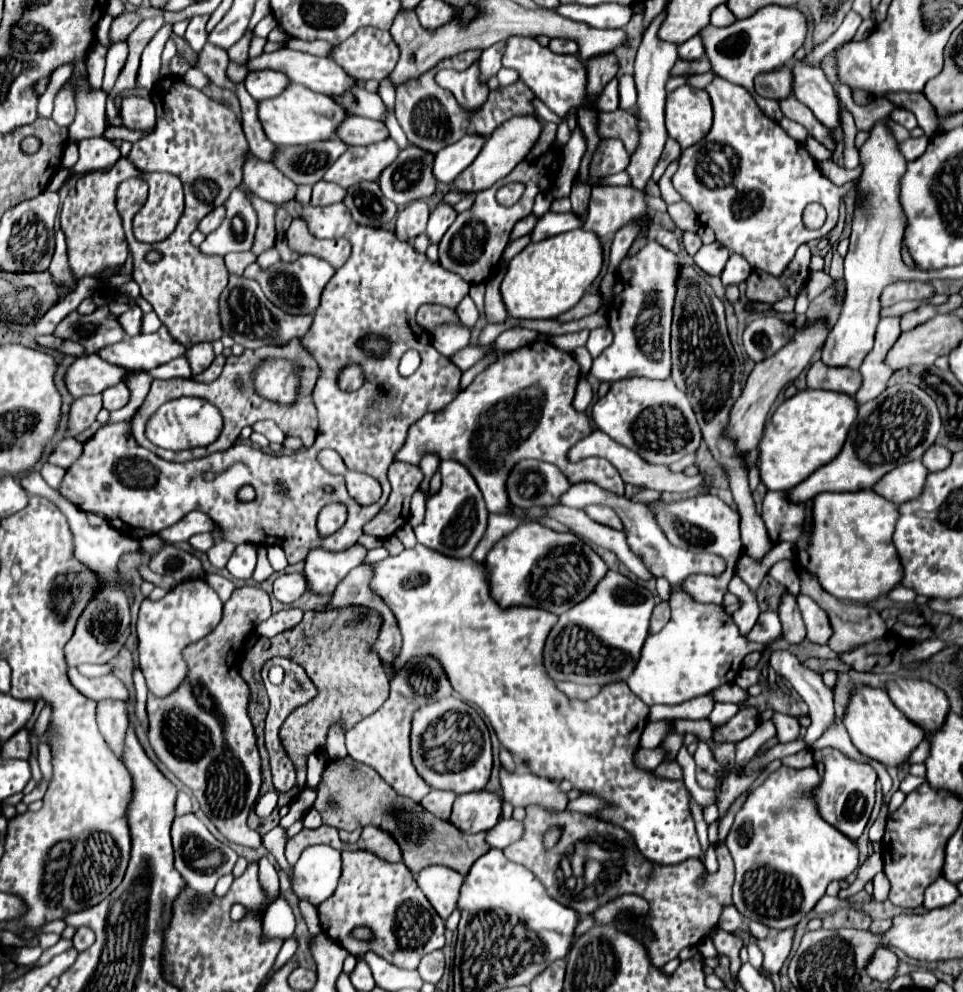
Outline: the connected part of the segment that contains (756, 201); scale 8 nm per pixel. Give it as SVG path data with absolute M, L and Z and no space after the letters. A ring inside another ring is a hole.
M715 76L705 90L713 102L713 126L709 134L699 140L699 144L693 144L691 148L683 150L679 170L673 176L673 186L683 196L683 200L693 206L699 220L705 226L713 228L715 238L725 244L729 252L741 254L753 270L765 270L773 276L779 276L793 260L801 244L821 240L835 228L839 218L839 204L849 192L851 184L857 186L857 180L847 182L845 186L835 186L817 168L813 156L805 152L805 148L797 140L789 138L785 130L781 134L781 126L761 112L761 108L745 88L729 84L729 80L721 80L719 76ZM809 202L819 202L827 210L827 220L819 230L809 230L801 222L803 208Z

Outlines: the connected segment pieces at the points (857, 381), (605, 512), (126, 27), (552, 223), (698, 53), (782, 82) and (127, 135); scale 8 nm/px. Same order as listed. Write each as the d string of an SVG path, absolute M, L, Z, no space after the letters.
M821 360L815 362L809 368L809 374L807 374L807 386L809 388L843 392L843 394L849 394L849 396L853 396L859 390L861 382L863 382L863 378L861 378L859 370L829 368Z
M593 504L593 506L585 508L585 512L587 512L587 516L591 516L591 518L593 518L595 522L599 522L599 524L611 526L611 528L615 528L615 530L623 530L623 524L621 524L617 512L615 512L613 508L609 508L609 506Z
M125 12L123 16L115 18L113 26L111 26L113 42L125 42L127 36L139 26L139 22L141 22L141 18L135 12Z
M549 210L537 220L535 228L531 230L531 242L541 242L545 238L551 238L551 236L557 236L557 234L581 228L581 226L583 226L583 220L577 218L573 212L559 214L559 212Z
M693 36L693 40L687 40L685 44L679 46L679 58L681 60L699 60L703 58L703 44L701 44L701 38L699 36Z
M789 64L775 68L773 72L763 72L755 80L755 90L763 98L773 98L773 100L783 100L791 94L791 68Z
M111 126L111 128L107 128L105 130L105 138L109 138L109 140L117 140L117 142L121 142L121 140L129 140L129 142L135 142L135 140L139 140L139 138L143 138L147 132L141 132L141 130L129 130L129 128L125 128L125 126Z

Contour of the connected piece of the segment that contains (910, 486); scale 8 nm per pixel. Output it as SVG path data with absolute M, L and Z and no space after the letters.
M913 460L909 464L901 464L901 466L893 468L893 472L887 472L873 486L873 492L877 492L883 498L889 498L889 502L899 506L903 502L917 498L923 492L927 474L929 472L921 464L921 460Z

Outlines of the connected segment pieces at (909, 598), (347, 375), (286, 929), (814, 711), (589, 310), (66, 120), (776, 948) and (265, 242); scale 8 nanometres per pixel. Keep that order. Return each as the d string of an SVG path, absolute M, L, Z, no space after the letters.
M897 586L897 588L893 588L887 594L887 598L893 600L893 602L913 602L915 600L915 592L909 590L909 588L905 588L905 586Z
M351 364L351 366L347 366L345 370L339 372L337 380L339 380L339 386L345 392L353 392L353 390L363 386L363 372L361 372L361 368L357 364Z
M278 898L266 910L263 919L263 934L264 936L277 936L277 938L287 938L293 934L295 930L295 922L293 922L293 914L290 914L290 909L282 909L282 900Z
M773 650L769 662L773 670L779 672L807 702L811 724L805 730L803 740L813 744L829 726L835 724L833 690L823 684L823 678L817 672L801 666L799 660L787 650Z
M587 292L587 294L579 300L579 304L575 304L575 306L573 306L569 312L565 312L559 320L561 320L561 322L579 320L579 318L583 318L583 316L595 314L595 312L599 310L599 306L601 306L601 298L599 298L599 294L591 294L591 292Z
M69 82L63 84L63 88L55 96L55 110L53 120L59 126L69 126L75 116L75 104L73 104L73 88L69 88Z
M787 928L781 932L775 932L763 940L757 940L757 946L761 948L765 960L763 960L763 972L767 974L777 974L787 960L793 944L793 934L795 928Z
M251 196L251 202L259 214L259 226L257 226L257 234L253 242L253 254L259 256L261 252L273 248L277 242L277 234L275 234L275 208L277 206L257 196Z

